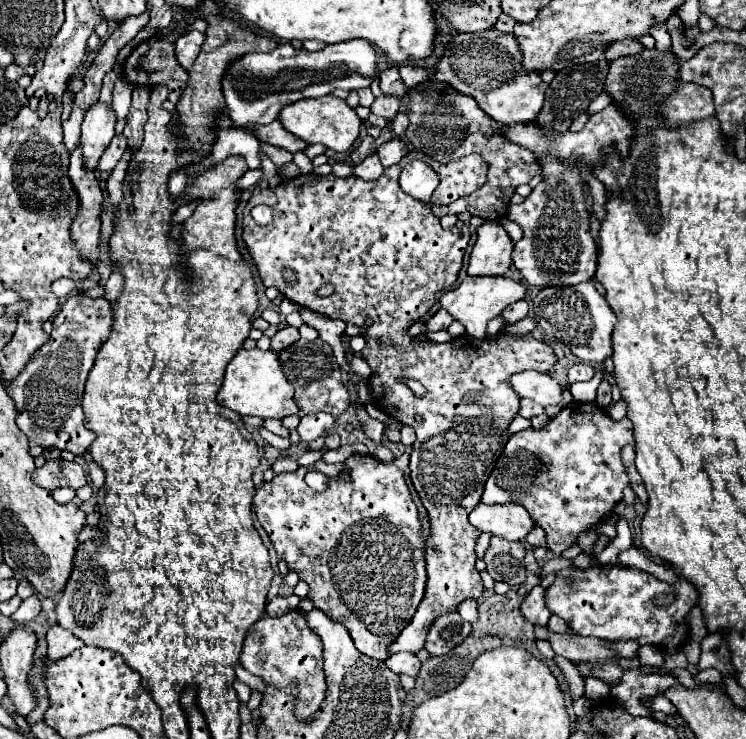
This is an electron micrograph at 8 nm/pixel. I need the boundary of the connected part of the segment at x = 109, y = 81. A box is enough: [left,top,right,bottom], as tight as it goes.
[100,70,118,104]

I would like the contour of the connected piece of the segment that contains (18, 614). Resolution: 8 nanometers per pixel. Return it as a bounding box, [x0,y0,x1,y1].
[10,596,40,626]

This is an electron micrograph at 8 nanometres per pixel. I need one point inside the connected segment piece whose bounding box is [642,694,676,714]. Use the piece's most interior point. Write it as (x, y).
(659, 703)

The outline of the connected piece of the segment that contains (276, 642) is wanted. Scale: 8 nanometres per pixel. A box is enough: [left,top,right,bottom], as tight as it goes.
[240,610,326,722]

